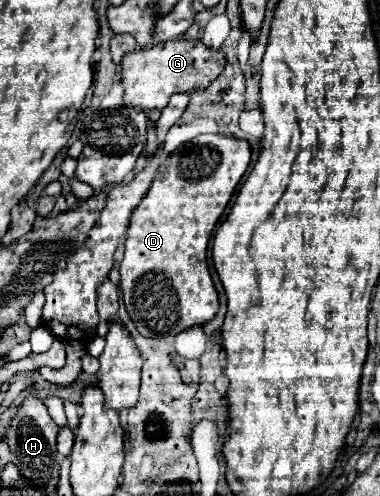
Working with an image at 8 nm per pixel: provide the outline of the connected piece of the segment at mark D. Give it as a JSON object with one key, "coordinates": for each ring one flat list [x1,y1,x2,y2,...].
{"coordinates":[[202,134,200,138,184,142,160,164,148,194,130,216,124,260,120,264,124,306,142,336,176,336,182,330,202,326,216,316,218,294,208,272,206,248,210,234,228,206,240,178,248,170,248,164,250,144,222,134]]}

